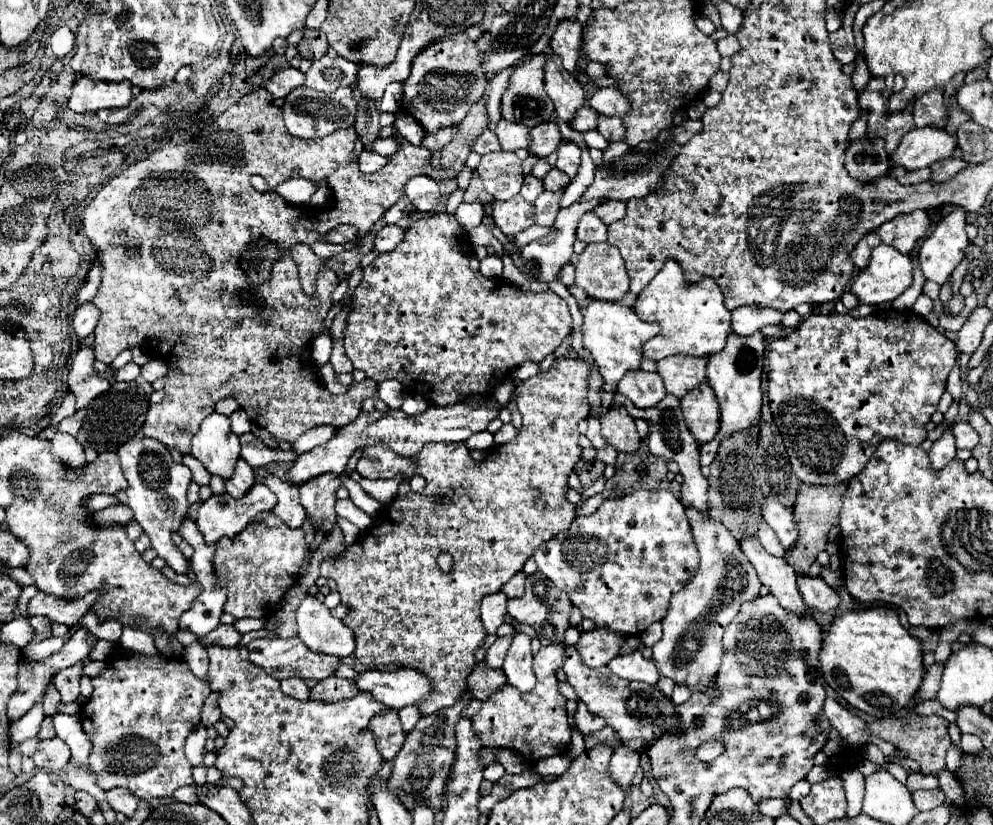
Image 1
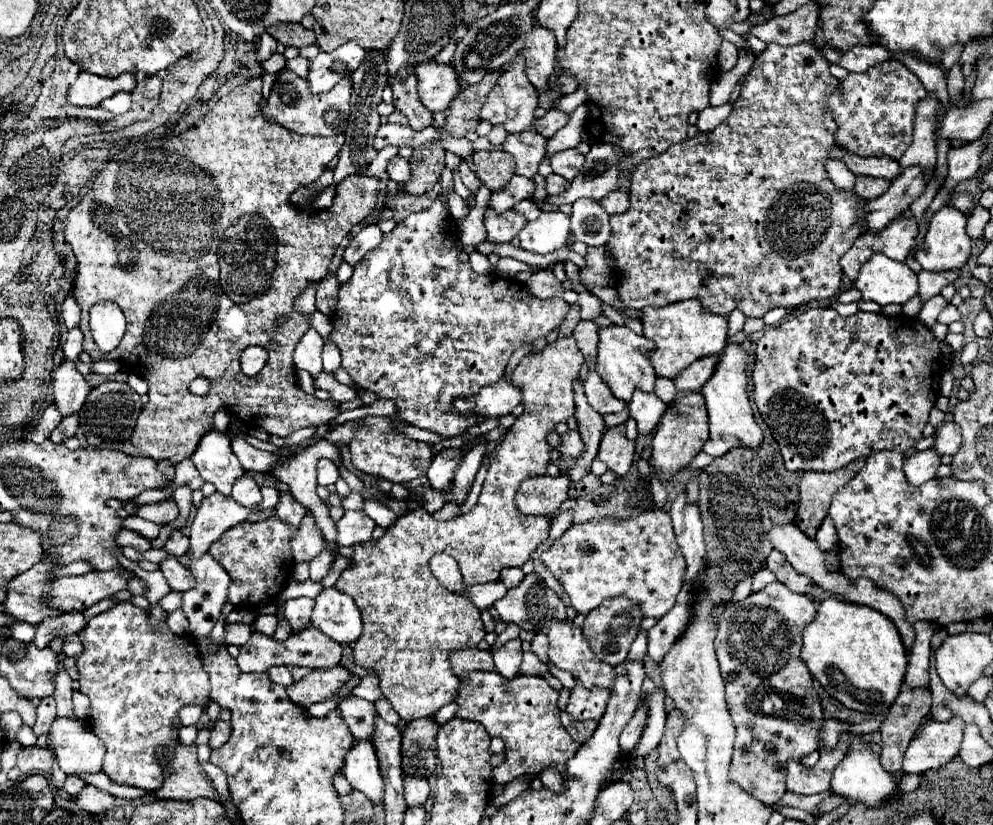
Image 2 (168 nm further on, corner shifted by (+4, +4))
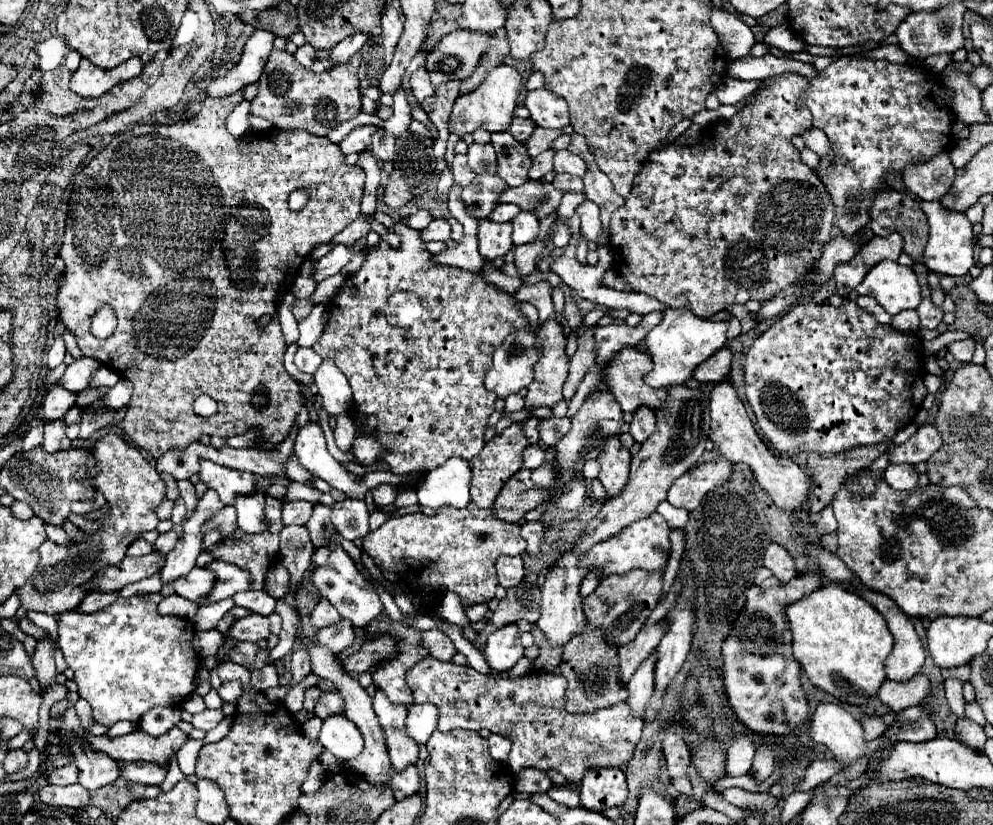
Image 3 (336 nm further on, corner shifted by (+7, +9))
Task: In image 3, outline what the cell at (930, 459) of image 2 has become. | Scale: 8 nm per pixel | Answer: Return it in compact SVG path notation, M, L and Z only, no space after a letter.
M887 467L885 483L897 491L911 491L917 487L919 473L915 467Z

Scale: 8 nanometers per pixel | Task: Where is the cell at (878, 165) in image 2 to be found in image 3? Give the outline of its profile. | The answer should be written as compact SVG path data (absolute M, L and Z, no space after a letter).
M811 127L805 133L801 133L801 139L817 155L825 155L825 151L829 151L829 139L825 139L825 133L823 131L817 131L815 127Z

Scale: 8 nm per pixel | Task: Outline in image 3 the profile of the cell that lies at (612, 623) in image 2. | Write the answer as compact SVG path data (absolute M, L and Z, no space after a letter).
M633 569L625 575L609 575L599 581L597 589L583 599L583 611L587 621L605 629L609 643L617 647L635 639L637 631L643 627L645 619L651 615L655 605L663 595L663 571L641 571Z

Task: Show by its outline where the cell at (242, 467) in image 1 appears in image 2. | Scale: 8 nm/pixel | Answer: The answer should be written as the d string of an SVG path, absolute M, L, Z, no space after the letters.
M244 472L236 482L234 482L234 488L232 488L232 494L230 494L238 504L242 506L254 506L260 502L260 488L258 484L254 482L254 478Z

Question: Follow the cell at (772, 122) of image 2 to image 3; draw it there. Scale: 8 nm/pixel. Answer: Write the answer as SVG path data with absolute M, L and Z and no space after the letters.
M783 73L771 81L763 91L751 97L751 101L729 121L719 121L713 125L713 135L706 132L702 141L690 145L694 147L681 147L681 145L667 145L657 151L651 151L649 161L641 165L641 171L637 173L637 179L633 181L633 191L623 207L619 207L611 217L611 255L613 255L613 269L625 277L629 285L633 285L633 291L641 291L647 295L653 295L661 303L671 305L673 309L689 307L697 317L711 317L717 311L723 311L727 305L733 303L745 303L749 299L771 299L777 291L783 291L785 287L793 285L797 277L805 275L811 265L821 257L821 247L829 241L831 235L831 221L833 221L833 207L829 207L829 195L825 195L825 187L821 187L821 181L817 175L813 175L813 169L801 163L799 151L793 147L791 137L801 135L801 131L811 129L811 115L809 111L797 107L797 99L801 97L801 91L809 85L807 77L801 77L797 73Z

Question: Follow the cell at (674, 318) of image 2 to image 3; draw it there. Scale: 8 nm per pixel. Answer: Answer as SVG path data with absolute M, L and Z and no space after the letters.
M687 307L681 309L665 309L663 311L663 321L653 327L645 341L649 347L649 355L653 361L653 371L645 375L645 383L661 389L669 385L683 385L693 377L693 371L699 363L707 361L713 353L725 347L727 343L727 323L725 321L707 321L701 317L695 317Z

